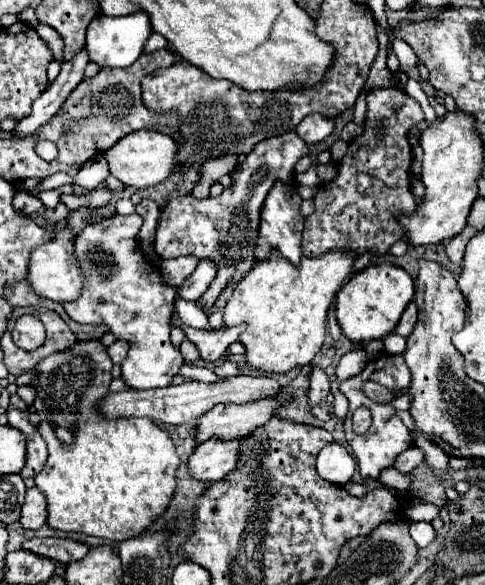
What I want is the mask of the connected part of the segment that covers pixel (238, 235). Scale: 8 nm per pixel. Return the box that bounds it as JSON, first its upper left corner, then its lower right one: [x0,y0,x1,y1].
[155,131,307,311]

